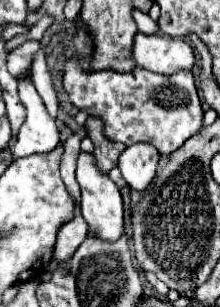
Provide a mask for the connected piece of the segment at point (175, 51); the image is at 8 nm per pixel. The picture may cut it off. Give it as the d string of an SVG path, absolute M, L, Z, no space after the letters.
M138 33L134 37L130 59L134 61L136 67L162 75L174 75L176 71L182 69L190 71L196 61L194 51L186 41L144 33Z

